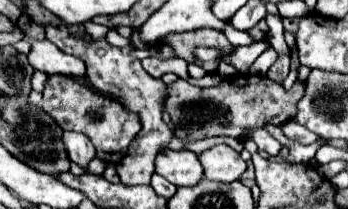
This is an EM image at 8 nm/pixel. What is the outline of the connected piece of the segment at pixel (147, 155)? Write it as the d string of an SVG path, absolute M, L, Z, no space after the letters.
M67 26L61 28L45 28L45 36L49 42L53 42L59 50L63 50L65 54L73 54L79 56L85 64L87 64L87 78L89 82L105 92L111 94L115 100L119 100L129 112L139 116L141 122L141 132L135 136L135 140L131 142L131 148L127 152L127 156L117 164L117 174L121 178L121 184L127 186L137 186L137 184L149 184L153 170L155 170L155 156L165 150L163 144L167 144L173 138L171 128L163 122L163 112L165 112L165 98L167 98L167 84L161 78L153 78L149 76L143 68L139 58L135 58L133 54L127 54L119 48L109 46L105 40L91 40L87 42L85 38L73 36L69 34Z

